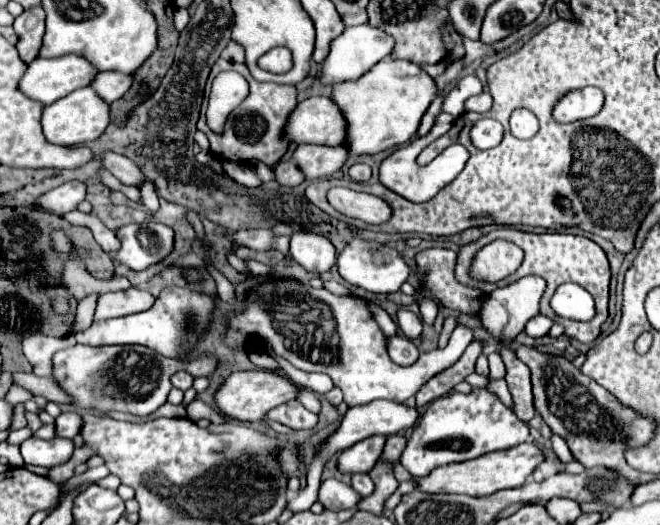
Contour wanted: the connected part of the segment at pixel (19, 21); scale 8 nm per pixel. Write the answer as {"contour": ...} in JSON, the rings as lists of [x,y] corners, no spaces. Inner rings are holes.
{"contour":[[[41,7],[25,9],[13,23],[13,29],[19,37],[17,51],[21,61],[31,63],[37,57],[37,51],[41,47],[41,39],[45,33],[45,11]]]}

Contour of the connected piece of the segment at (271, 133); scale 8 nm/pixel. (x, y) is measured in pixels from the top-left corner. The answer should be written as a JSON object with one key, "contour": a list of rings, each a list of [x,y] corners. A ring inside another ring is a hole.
{"contour":[[[217,59],[217,65],[213,65],[204,89],[197,129],[201,129],[209,137],[211,153],[217,159],[229,159],[229,161],[259,159],[259,161],[267,163],[269,167],[273,167],[283,157],[283,153],[287,151],[287,143],[281,139],[281,131],[283,131],[283,125],[285,125],[285,121],[287,121],[287,117],[289,117],[289,113],[293,111],[295,105],[297,105],[297,89],[293,85],[259,83],[259,81],[255,81],[251,77],[251,73],[249,73],[249,69],[247,69],[245,63],[231,63],[231,61],[225,61],[225,59]],[[227,69],[233,69],[237,73],[241,73],[247,79],[247,83],[249,83],[251,89],[249,89],[247,99],[227,117],[225,129],[221,133],[213,133],[206,123],[209,95],[215,75],[221,73],[221,71],[227,71]]]}

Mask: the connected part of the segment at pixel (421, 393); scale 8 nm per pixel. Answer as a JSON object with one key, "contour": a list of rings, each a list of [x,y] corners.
{"contour":[[[471,341],[471,345],[465,349],[465,353],[459,357],[459,361],[455,361],[449,369],[443,369],[435,377],[431,377],[417,391],[417,395],[415,395],[417,397],[417,407],[425,407],[427,403],[435,401],[437,397],[443,397],[449,391],[453,391],[453,387],[457,383],[465,381],[465,377],[475,371],[475,361],[477,361],[479,355],[481,355],[481,343]]]}

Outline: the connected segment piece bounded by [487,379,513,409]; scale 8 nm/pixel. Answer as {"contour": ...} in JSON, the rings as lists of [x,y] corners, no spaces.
{"contour":[[[491,379],[491,383],[489,383],[489,387],[487,389],[491,389],[491,393],[495,393],[505,405],[507,405],[507,409],[513,409],[513,401],[511,401],[511,393],[509,393],[509,389],[507,389],[507,383],[501,379],[501,381],[495,381],[495,379]]]}

